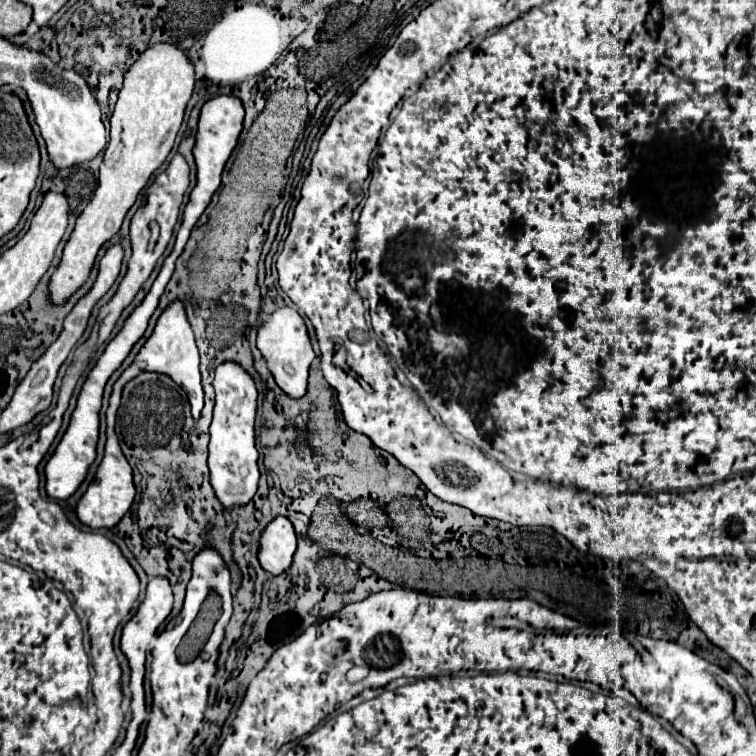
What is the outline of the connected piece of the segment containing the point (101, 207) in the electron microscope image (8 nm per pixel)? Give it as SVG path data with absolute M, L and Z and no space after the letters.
M156 43L148 47L126 71L114 115L110 117L110 141L100 165L98 189L76 219L58 271L50 279L50 295L56 303L64 303L86 281L98 249L118 233L122 219L134 205L138 193L166 161L182 125L186 103L194 93L194 85L194 63L190 61L188 51L174 43Z

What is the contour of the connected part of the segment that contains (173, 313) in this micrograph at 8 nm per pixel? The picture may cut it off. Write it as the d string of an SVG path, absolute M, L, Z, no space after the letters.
M176 299L174 303L170 303L162 315L158 317L158 323L154 327L154 333L150 335L150 339L144 343L144 347L138 351L134 363L130 367L124 369L124 373L120 375L120 379L114 383L114 391L110 395L110 407L108 407L108 413L106 417L116 417L116 409L120 405L120 395L122 395L122 387L134 379L136 375L140 375L142 371L156 371L156 373L166 373L170 375L186 393L188 393L188 399L190 399L190 405L192 405L192 417L194 421L198 421L200 417L200 411L202 411L202 405L204 405L204 391L202 391L202 385L200 385L200 371L198 371L198 349L196 349L196 341L194 341L194 331L190 327L190 321L186 317L186 309L184 309L184 303L180 299Z

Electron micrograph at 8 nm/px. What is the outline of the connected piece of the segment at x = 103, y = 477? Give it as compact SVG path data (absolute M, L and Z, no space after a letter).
M110 423L108 425L108 441L106 441L106 449L104 449L104 459L102 459L98 471L96 471L94 481L88 485L86 493L78 501L78 507L76 507L78 519L92 529L102 529L102 527L112 529L124 517L124 513L130 509L130 505L134 501L134 495L136 495L136 487L134 487L132 467L128 465L122 449L118 445L118 439L114 437L114 425Z

